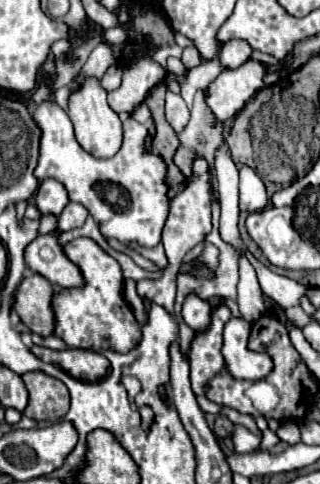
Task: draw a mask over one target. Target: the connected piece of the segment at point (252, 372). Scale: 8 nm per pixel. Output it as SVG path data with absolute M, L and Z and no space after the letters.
M231 317L223 329L223 357L229 373L241 377L267 377L273 371L273 359L267 353L247 349L251 325L241 317Z

